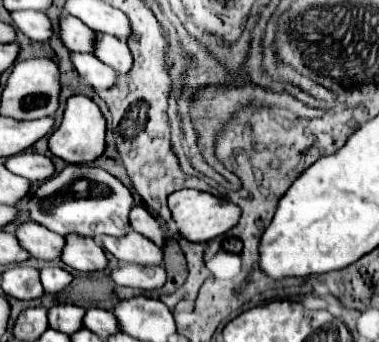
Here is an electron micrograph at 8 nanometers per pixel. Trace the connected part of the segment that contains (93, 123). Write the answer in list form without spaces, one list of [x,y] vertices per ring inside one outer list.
[[[71,96],[67,100],[67,110],[61,126],[49,138],[49,148],[55,156],[63,158],[69,164],[89,164],[105,152],[105,134],[107,120],[101,114],[99,106],[87,96]]]

